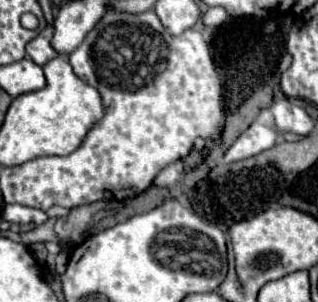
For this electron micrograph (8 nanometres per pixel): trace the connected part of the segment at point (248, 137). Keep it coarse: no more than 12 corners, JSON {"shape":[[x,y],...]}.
{"shape":[[253,122],[225,152],[223,162],[251,158],[269,150],[279,132]]}

